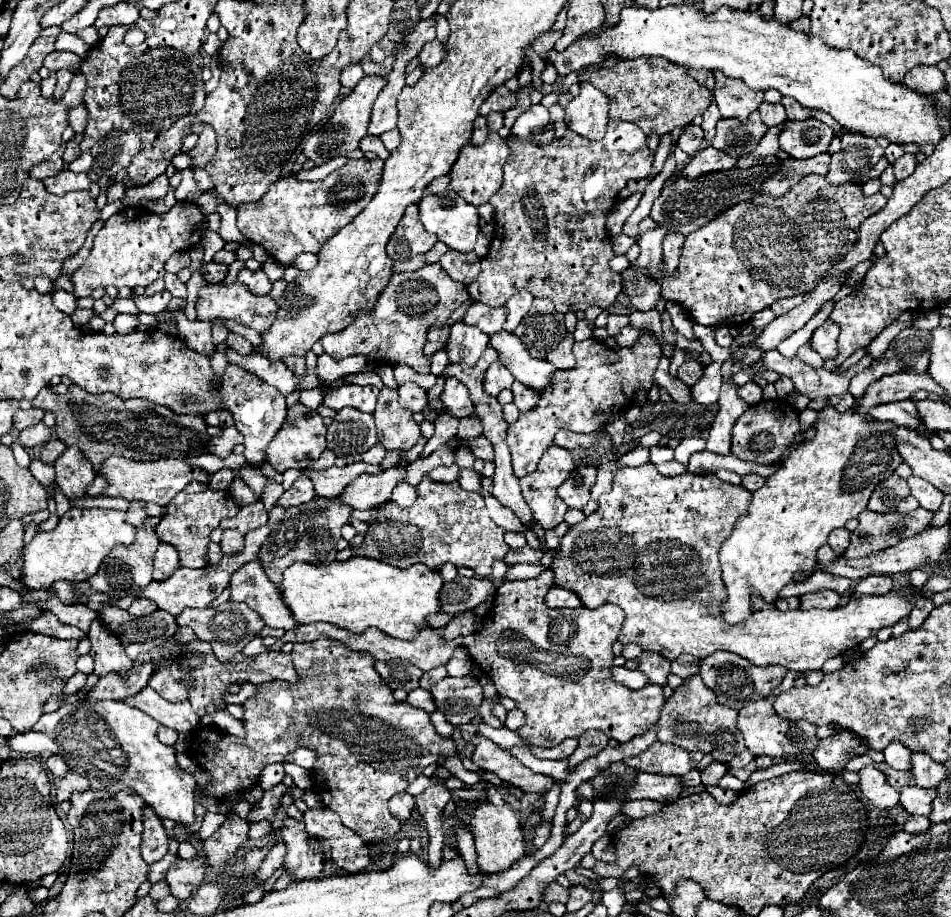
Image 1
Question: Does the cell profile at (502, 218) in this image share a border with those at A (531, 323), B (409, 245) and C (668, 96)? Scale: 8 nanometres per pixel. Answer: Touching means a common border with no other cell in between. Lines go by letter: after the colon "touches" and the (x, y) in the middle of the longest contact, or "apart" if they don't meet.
A: touches (553, 303)
B: apart
C: touches (632, 123)

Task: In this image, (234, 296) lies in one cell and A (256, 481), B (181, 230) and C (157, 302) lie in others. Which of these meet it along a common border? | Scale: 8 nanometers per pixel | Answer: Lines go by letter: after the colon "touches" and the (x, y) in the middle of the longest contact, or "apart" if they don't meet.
A: apart
B: apart
C: apart

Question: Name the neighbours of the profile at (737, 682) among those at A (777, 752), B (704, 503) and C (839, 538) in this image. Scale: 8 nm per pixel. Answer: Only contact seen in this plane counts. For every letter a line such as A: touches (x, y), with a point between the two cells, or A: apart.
A: touches (768, 696)
B: touches (745, 658)
C: apart

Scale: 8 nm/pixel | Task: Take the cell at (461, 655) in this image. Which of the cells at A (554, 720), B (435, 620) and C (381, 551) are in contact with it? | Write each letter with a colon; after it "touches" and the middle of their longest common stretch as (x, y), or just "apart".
A: touches (469, 656)
B: apart
C: apart

